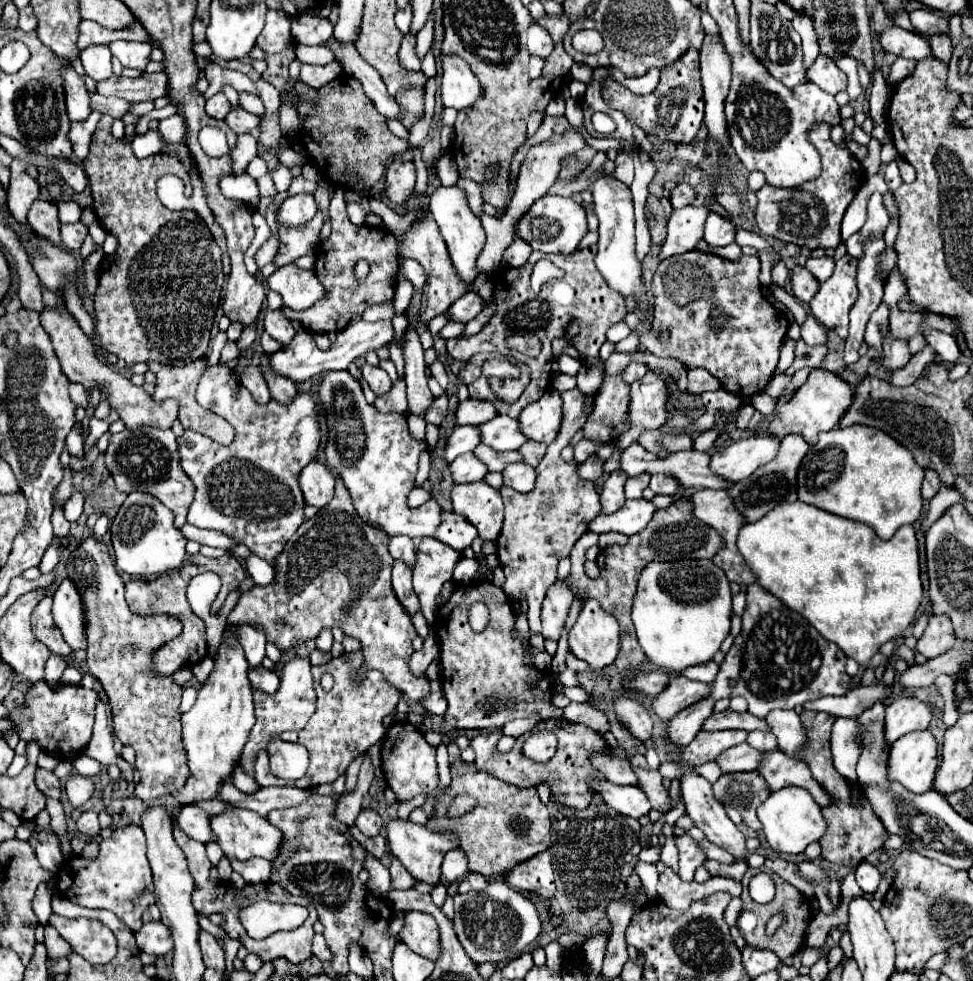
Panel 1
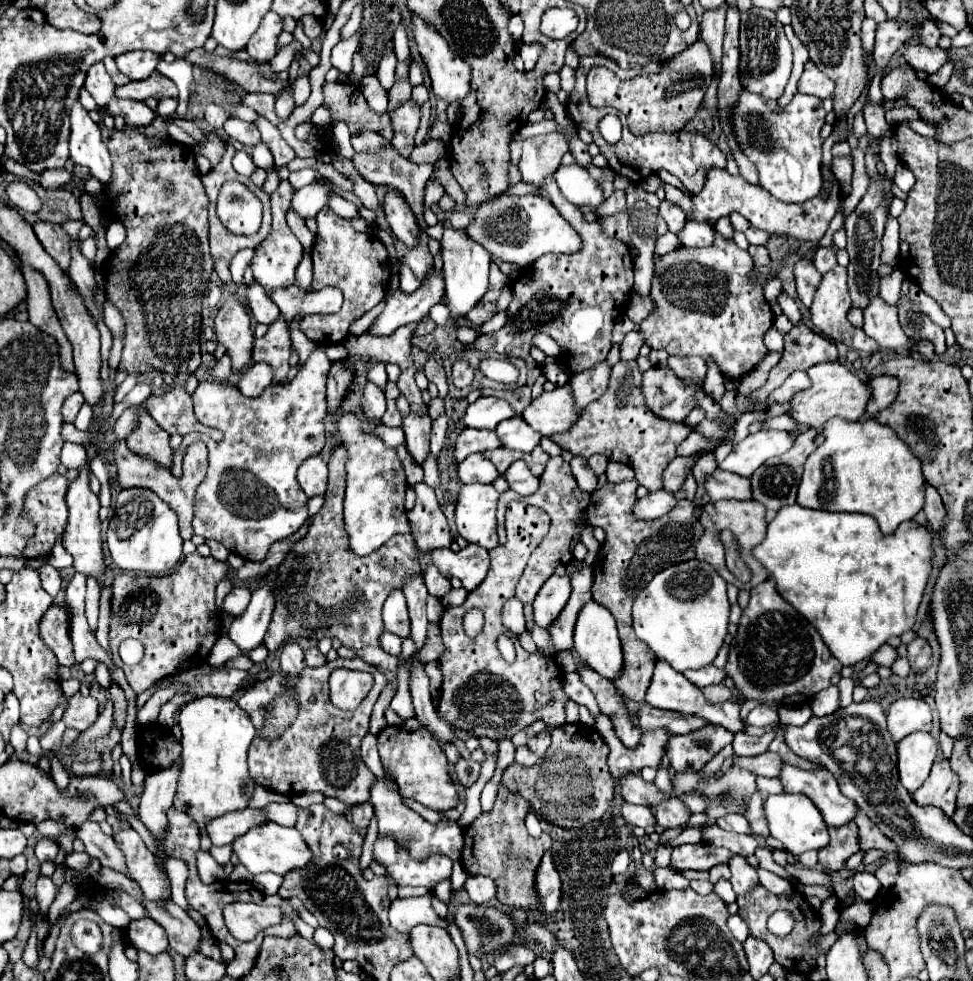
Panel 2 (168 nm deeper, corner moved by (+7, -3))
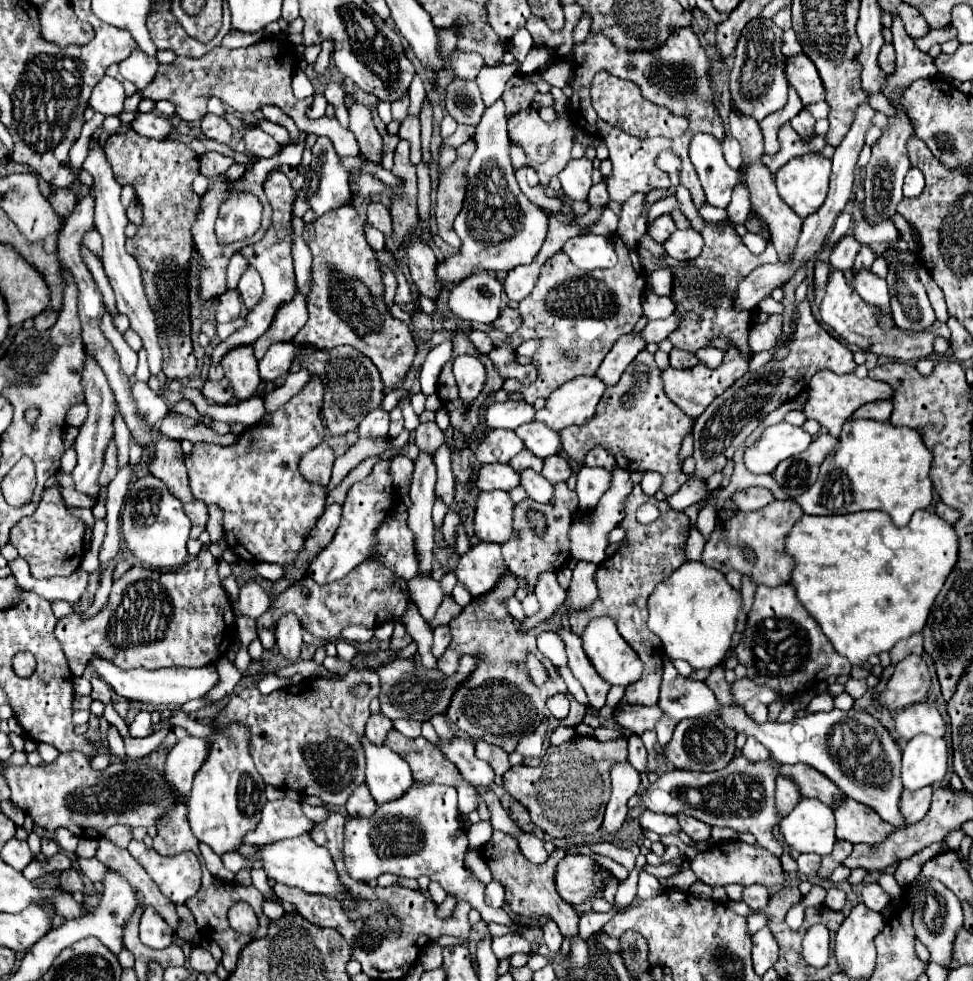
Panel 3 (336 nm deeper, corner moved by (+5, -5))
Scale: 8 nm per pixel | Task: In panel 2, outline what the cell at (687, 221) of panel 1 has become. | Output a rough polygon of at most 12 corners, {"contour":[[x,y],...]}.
{"contour":[[710,171],[692,197],[690,221],[714,223],[738,211],[756,229],[820,241],[838,201],[830,181],[804,203],[784,203],[764,187]]}

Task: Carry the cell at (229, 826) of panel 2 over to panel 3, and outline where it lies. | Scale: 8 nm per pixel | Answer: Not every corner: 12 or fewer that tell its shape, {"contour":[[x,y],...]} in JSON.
{"contour":[[268,801],[246,843],[268,845],[314,829],[300,801]]}

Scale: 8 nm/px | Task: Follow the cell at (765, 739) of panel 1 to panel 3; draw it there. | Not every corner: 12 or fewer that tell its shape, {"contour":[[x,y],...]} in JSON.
{"contour":[[748,737],[742,755],[750,761],[770,757],[766,747],[754,737]]}

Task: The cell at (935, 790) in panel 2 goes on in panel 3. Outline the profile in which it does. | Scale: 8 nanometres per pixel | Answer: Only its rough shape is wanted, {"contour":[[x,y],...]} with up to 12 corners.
{"contour":[[932,787],[904,789],[900,811],[912,825],[930,809]]}

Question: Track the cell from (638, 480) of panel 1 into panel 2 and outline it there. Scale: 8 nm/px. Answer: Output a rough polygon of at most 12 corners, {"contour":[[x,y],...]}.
{"contour":[[616,363],[604,395],[550,439],[628,463],[648,491],[690,435],[656,419],[642,373]]}

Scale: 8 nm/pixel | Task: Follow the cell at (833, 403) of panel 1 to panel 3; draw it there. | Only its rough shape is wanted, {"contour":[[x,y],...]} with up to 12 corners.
{"contour":[[836,375],[810,379],[804,415],[840,437],[858,407],[892,399],[888,383]]}

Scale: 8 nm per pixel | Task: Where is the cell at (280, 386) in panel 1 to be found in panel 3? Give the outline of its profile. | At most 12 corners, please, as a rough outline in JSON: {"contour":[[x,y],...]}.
{"contour":[[296,289],[278,307],[270,329],[254,343],[262,359],[278,341],[292,341],[308,321],[306,299]]}

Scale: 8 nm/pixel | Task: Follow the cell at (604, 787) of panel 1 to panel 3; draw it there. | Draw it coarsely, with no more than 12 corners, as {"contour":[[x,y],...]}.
{"contour":[[640,813],[642,829],[658,835],[682,831],[676,817],[664,813]]}

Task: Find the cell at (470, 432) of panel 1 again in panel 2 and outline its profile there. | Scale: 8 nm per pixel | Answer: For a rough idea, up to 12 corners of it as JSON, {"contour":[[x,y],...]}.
{"contour":[[464,429],[454,445],[456,461],[498,449],[494,431]]}

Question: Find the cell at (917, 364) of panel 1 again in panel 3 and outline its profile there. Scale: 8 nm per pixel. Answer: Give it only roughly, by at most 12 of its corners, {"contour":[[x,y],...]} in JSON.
{"contour":[[892,401],[866,403],[852,419],[888,421]]}

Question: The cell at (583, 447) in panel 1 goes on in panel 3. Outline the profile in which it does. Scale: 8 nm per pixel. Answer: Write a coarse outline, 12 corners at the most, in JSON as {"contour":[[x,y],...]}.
{"contour":[[614,469],[578,471],[576,493],[590,513],[610,489]]}

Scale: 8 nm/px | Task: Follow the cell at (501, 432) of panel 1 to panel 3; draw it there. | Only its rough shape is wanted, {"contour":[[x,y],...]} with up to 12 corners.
{"contour":[[540,421],[516,429],[526,449],[544,459],[562,451],[560,435]]}

